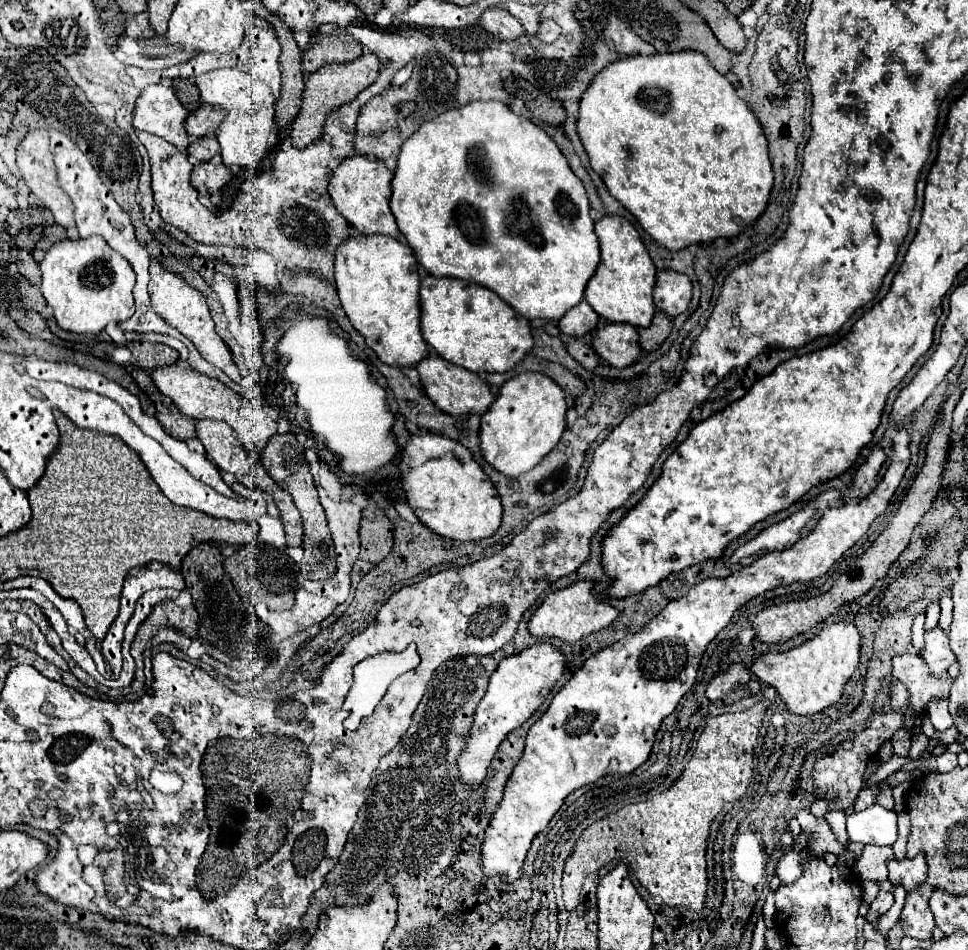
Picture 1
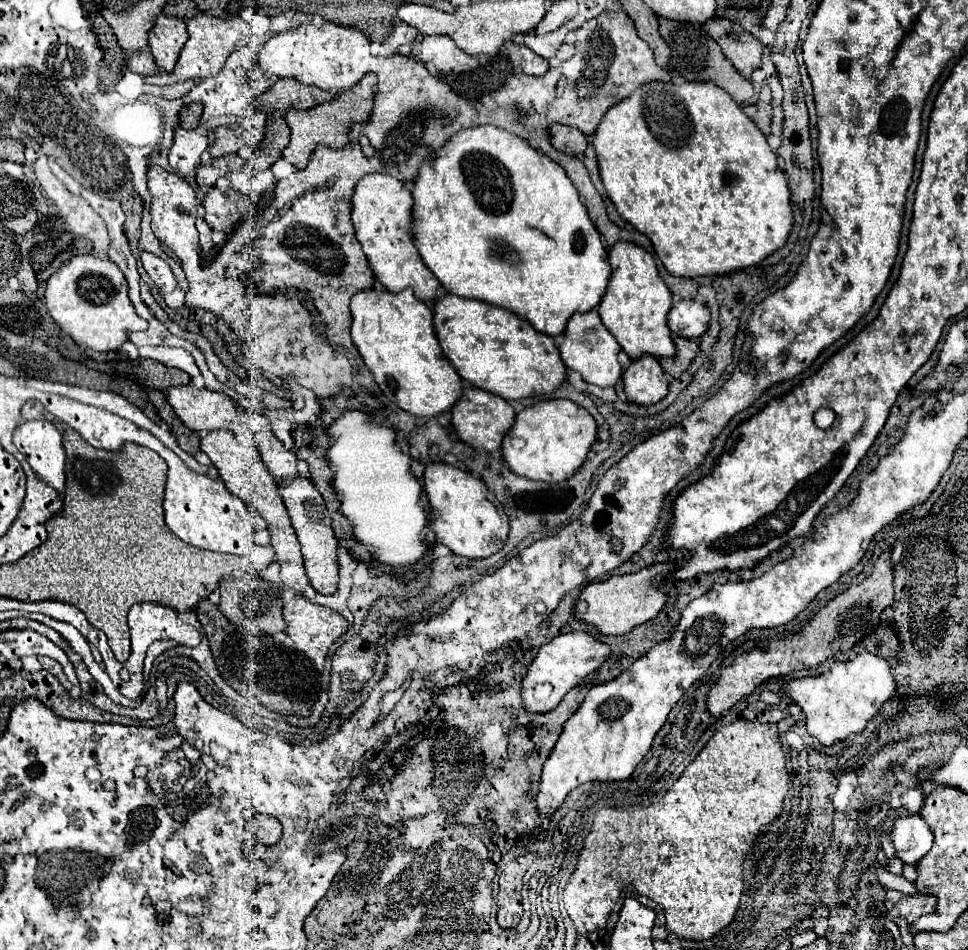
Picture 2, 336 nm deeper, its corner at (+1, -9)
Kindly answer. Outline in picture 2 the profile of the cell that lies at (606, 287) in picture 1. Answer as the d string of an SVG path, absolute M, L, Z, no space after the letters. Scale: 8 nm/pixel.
M619 241L609 251L609 263L613 267L613 275L599 303L603 325L615 335L629 359L639 359L641 355L653 355L657 359L673 357L677 351L667 325L667 313L671 311L671 291L659 277L653 257L639 245Z

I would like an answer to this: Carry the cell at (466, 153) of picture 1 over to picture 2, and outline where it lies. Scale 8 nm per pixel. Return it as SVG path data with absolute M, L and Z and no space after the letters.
M493 125L459 131L419 169L413 185L413 235L417 249L447 293L513 311L537 331L557 337L573 313L587 313L605 295L611 265L571 179L521 137Z

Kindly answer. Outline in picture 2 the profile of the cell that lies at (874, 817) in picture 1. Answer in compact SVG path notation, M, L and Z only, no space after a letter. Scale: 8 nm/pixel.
M913 815L913 817L899 817L895 821L891 839L895 843L899 859L903 863L915 865L929 853L933 843L933 833L919 815Z

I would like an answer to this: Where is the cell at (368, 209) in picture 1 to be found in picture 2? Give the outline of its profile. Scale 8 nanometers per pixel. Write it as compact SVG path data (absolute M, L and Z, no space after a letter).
M371 173L365 175L355 187L351 219L355 225L357 241L361 243L363 253L367 255L371 271L387 291L399 293L411 287L419 301L435 301L437 287L441 287L441 283L425 267L413 243L411 209L413 209L411 191L401 181L383 173Z

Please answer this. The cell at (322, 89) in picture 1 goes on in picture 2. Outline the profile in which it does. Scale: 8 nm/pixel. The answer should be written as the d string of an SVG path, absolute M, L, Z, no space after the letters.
M369 73L361 79L361 83L357 83L357 87L353 87L353 91L341 93L335 99L331 99L329 103L317 105L317 107L307 109L307 111L289 109L287 125L291 129L291 139L289 139L289 145L283 149L283 157L291 165L295 165L297 169L305 169L315 145L319 145L319 143L331 145L331 147L347 145L347 135L349 135L351 125L369 121L369 115L371 115L371 109L373 109L375 85L377 85L377 77L373 73Z

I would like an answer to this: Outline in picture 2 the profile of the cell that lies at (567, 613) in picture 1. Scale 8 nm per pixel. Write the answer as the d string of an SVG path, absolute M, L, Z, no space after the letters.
M655 563L631 575L609 577L599 583L591 583L581 591L581 597L575 605L575 617L591 623L603 635L625 635L633 627L653 619L667 603L667 593L659 587L667 577L671 563Z

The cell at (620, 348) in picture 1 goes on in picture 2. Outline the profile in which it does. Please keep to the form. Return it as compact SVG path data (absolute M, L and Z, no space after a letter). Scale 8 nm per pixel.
M643 355L637 361L631 361L631 365L623 373L623 385L625 385L627 399L637 405L655 405L661 399L665 399L669 393L669 377L663 373L659 361L649 355Z

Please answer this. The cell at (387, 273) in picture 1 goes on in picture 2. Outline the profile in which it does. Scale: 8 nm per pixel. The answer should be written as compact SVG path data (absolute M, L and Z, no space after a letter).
M371 289L357 293L351 299L351 313L353 343L391 403L417 417L435 417L459 401L463 381L439 347L433 329L433 311L415 299L413 291L393 295Z

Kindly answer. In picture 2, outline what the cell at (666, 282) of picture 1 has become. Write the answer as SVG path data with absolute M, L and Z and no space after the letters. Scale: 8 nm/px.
M695 299L679 301L667 315L669 327L677 337L701 337L709 327L709 307Z

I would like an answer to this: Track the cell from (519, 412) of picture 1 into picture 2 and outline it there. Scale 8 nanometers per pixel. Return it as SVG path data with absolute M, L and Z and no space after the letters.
M549 399L539 401L517 415L515 427L503 439L501 453L513 473L533 481L561 483L585 463L595 441L597 423L583 407L575 405L573 401Z

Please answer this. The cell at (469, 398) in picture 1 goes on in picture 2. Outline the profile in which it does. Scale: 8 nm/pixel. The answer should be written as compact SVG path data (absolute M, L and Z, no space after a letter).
M477 387L465 389L459 403L451 409L451 413L453 413L453 429L457 431L457 435L467 445L485 449L485 451L499 451L503 437L515 423L515 411L505 399L501 399L493 393L487 393L483 389L477 389Z

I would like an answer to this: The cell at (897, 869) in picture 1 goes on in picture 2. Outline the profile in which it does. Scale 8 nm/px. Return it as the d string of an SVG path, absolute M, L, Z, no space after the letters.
M887 891L885 907L891 915L903 917L909 925L915 923L921 915L929 915L935 911L935 899L925 893L917 895L903 895L899 891Z

